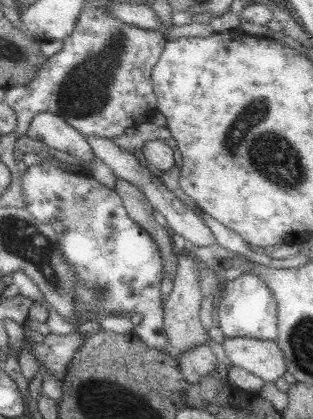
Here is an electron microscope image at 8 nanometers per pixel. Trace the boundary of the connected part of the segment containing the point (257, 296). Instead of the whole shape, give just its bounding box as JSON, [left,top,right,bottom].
[218,273,278,340]

